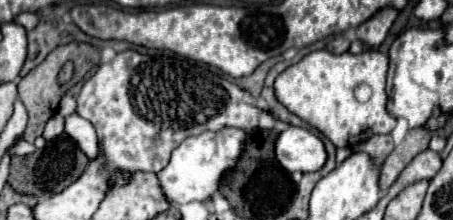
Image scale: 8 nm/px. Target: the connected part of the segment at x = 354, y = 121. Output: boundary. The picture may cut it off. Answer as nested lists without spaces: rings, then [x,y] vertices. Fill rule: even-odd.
[[[316,50],[276,78],[276,98],[290,112],[328,136],[338,148],[354,146],[376,134],[392,132],[398,122],[398,118],[386,110],[386,70],[388,56],[378,50],[364,50],[362,54],[332,54],[328,50]],[[358,84],[366,90],[360,102],[354,98],[354,88]]]

